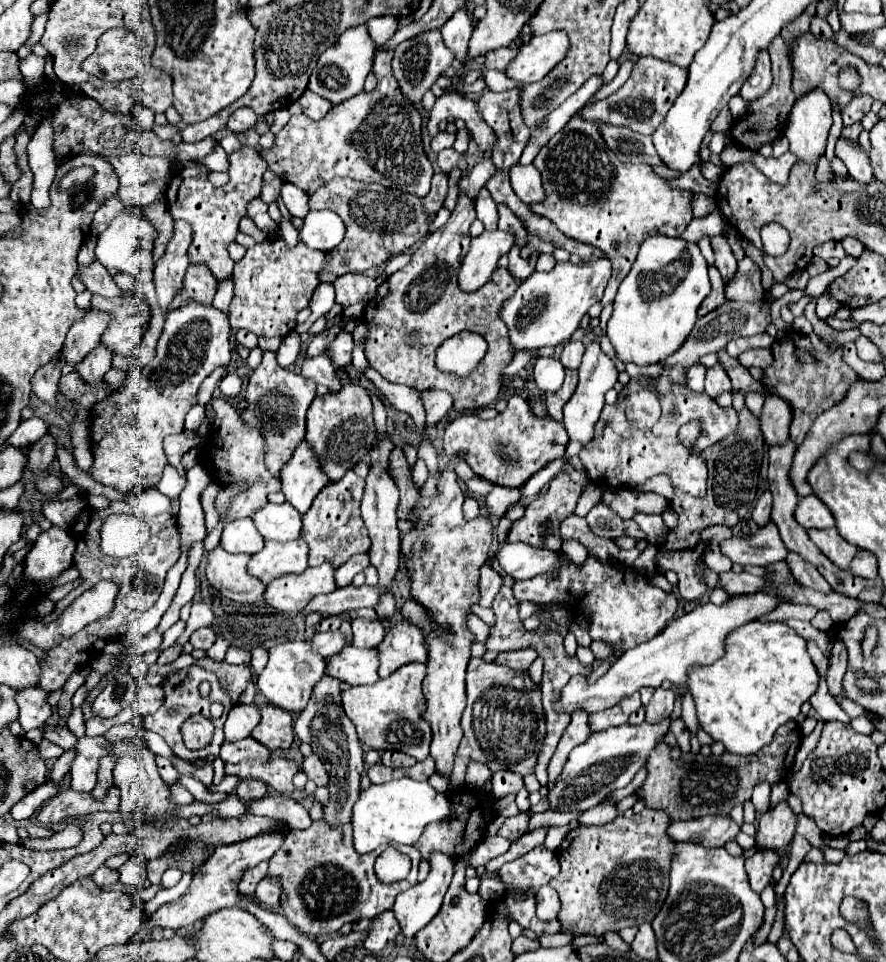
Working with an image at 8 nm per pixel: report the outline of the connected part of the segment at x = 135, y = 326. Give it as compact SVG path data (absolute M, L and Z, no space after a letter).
M93 295L91 309L103 311L111 315L111 321L101 335L101 345L109 347L109 351L119 353L123 357L131 357L137 345L141 343L143 329L147 325L147 317L141 313L137 299L131 297L115 297L105 299Z

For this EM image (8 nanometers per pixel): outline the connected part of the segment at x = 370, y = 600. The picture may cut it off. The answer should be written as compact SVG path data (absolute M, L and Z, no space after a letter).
M347 585L341 587L329 595L319 595L315 597L307 607L305 607L305 615L311 611L321 611L325 615L337 615L343 611L351 611L351 609L361 609L361 607L375 607L381 599L381 595L389 593L389 589L381 589L379 585L369 587L369 585Z

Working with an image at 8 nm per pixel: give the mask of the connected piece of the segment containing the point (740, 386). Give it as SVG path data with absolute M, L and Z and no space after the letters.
M725 349L719 351L719 361L721 361L721 365L725 367L729 379L733 381L733 389L735 389L735 391L739 391L739 393L743 393L743 395L753 393L753 391L763 393L763 395L769 395L769 391L765 391L765 387L761 387L761 381L753 379L751 373L747 371L747 367L743 367L737 359L729 357Z

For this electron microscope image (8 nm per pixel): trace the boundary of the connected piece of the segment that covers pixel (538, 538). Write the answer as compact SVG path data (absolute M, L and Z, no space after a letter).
M557 473L551 479L551 483L545 487L545 491L541 491L541 495L533 503L527 505L525 515L513 523L507 539L509 541L521 541L521 543L527 543L531 547L549 547L551 551L559 551L563 545L559 525L565 517L569 517L575 511L579 495L581 495L581 487L577 483L573 483L569 479L569 475Z

